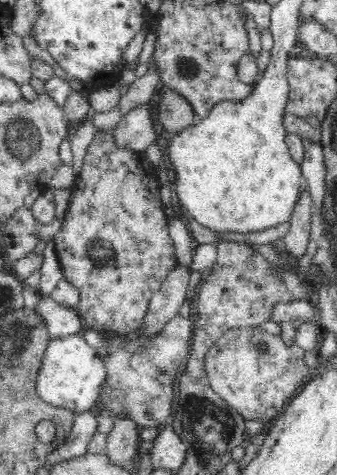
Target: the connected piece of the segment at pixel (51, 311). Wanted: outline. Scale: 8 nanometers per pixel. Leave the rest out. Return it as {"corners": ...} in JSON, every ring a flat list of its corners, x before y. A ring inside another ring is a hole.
{"corners":[[50,295,42,296,38,303,36,303,36,309,44,316,44,324,48,325,48,332,52,339,81,334,85,329,83,320,75,309,56,303]]}

